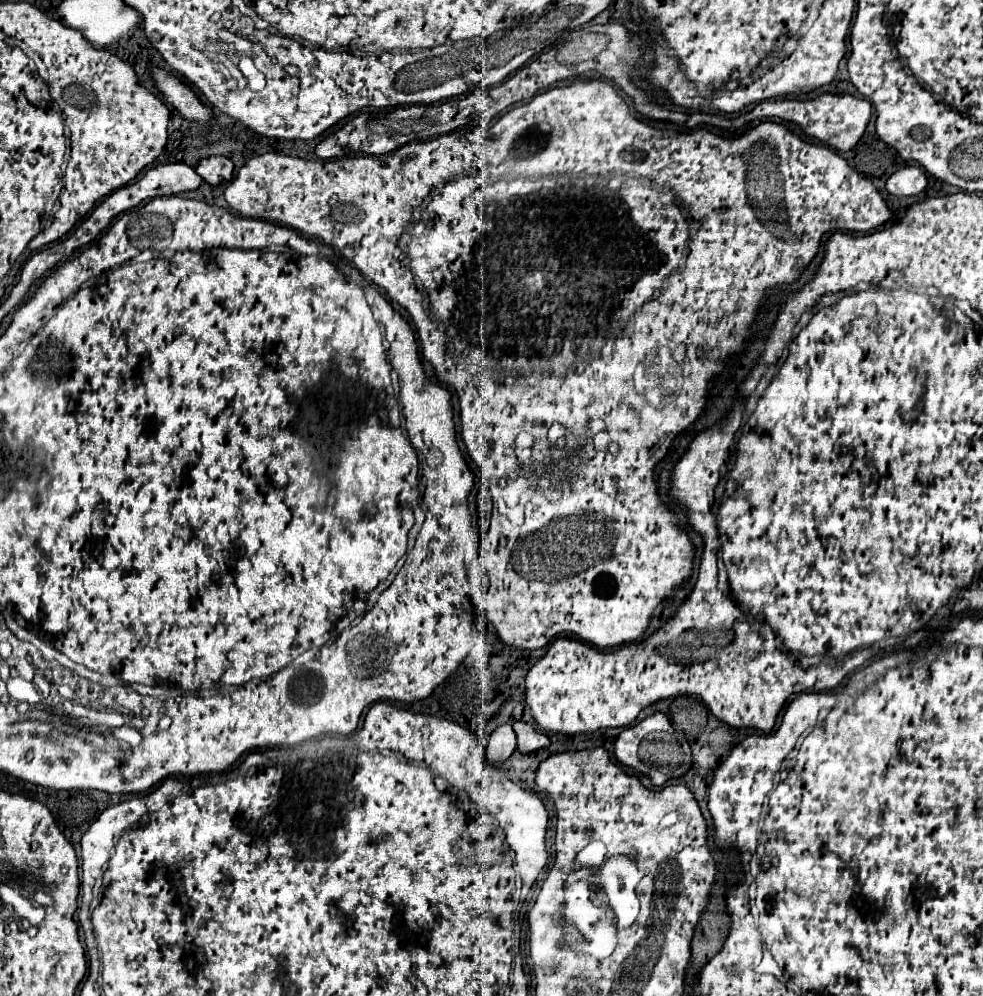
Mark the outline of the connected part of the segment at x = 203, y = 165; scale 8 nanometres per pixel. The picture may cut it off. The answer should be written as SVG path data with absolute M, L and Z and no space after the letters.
M208 157L202 159L200 165L196 167L198 175L210 183L210 185L220 185L224 181L230 181L234 175L234 163L226 157Z

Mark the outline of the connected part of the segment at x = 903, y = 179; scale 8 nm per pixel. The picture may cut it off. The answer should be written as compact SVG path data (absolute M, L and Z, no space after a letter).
M902 167L886 181L886 191L898 197L910 197L926 187L926 173L920 167Z

